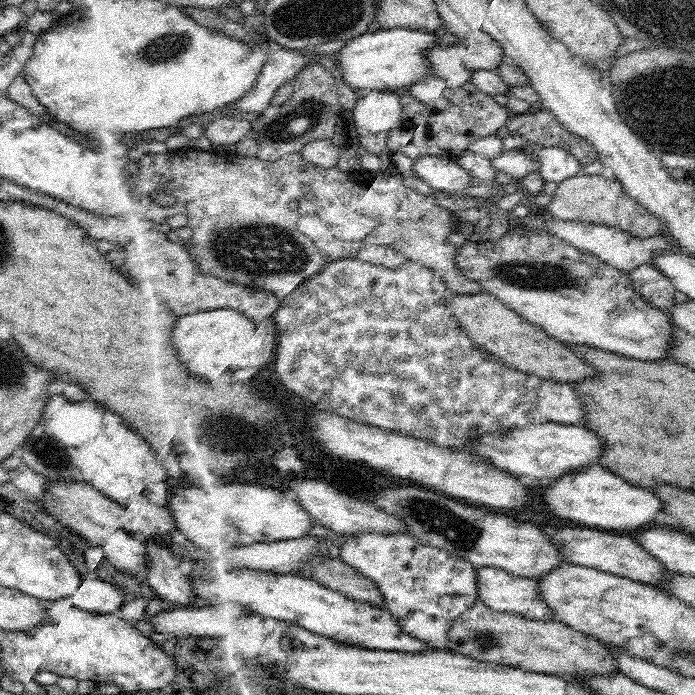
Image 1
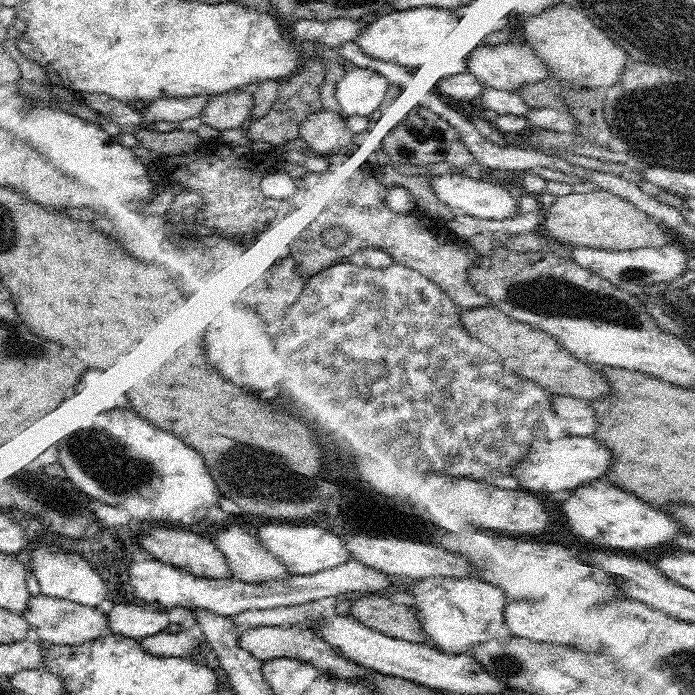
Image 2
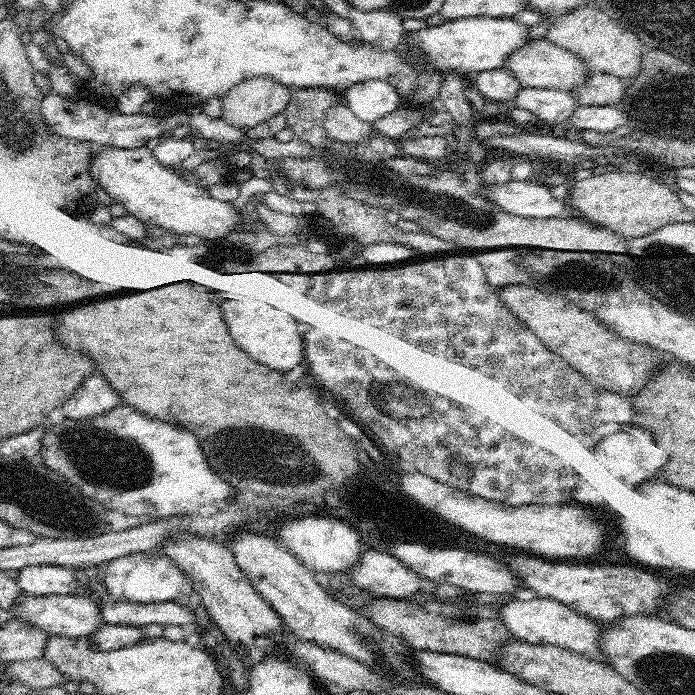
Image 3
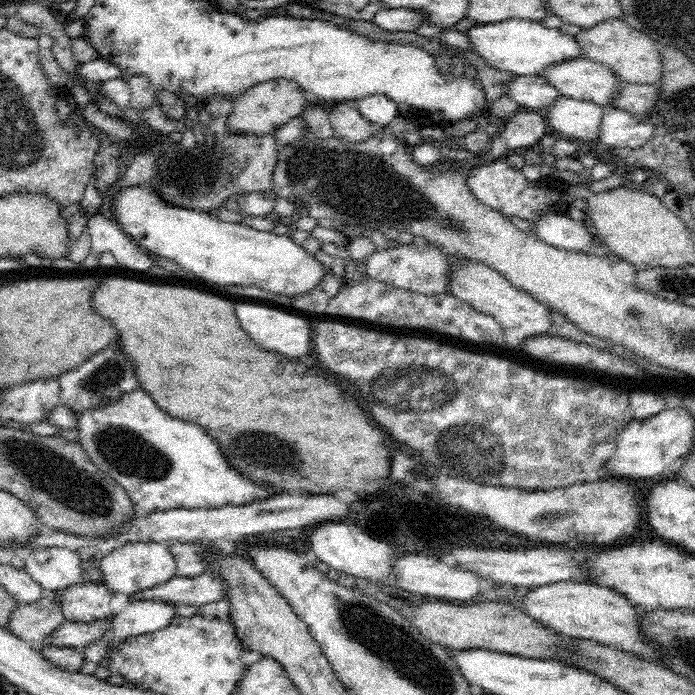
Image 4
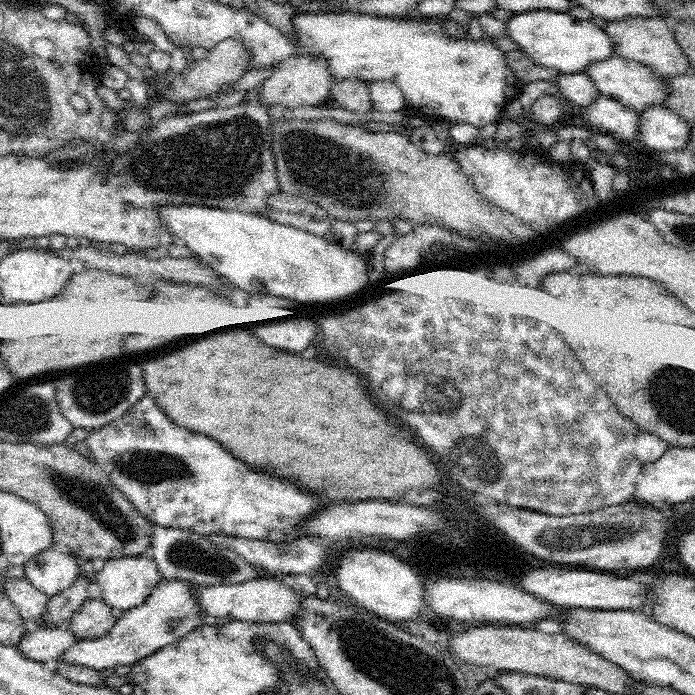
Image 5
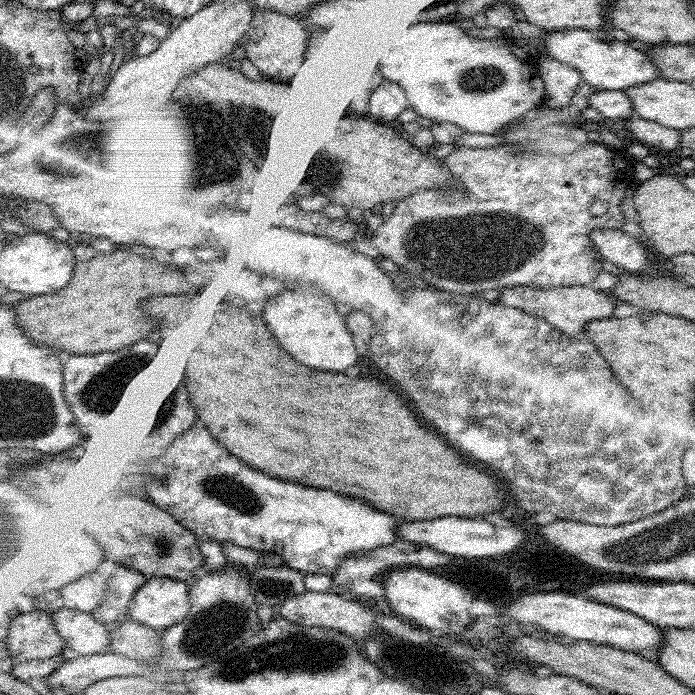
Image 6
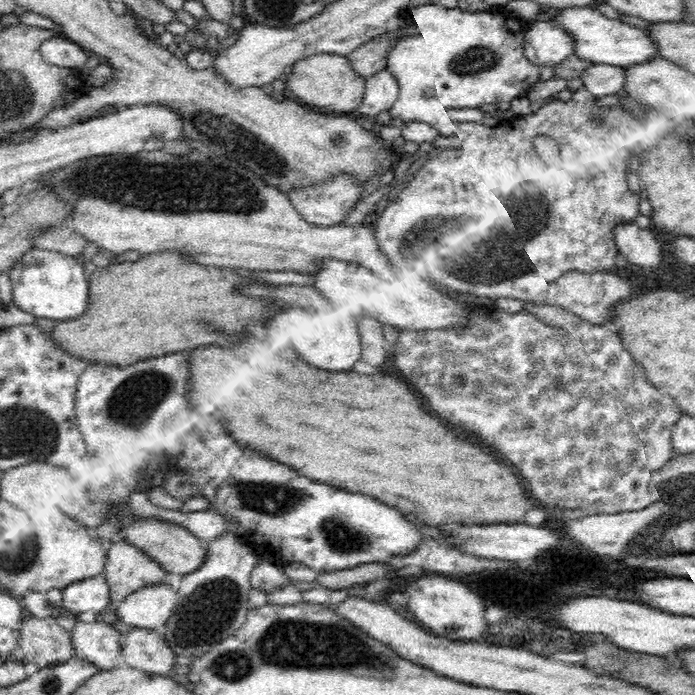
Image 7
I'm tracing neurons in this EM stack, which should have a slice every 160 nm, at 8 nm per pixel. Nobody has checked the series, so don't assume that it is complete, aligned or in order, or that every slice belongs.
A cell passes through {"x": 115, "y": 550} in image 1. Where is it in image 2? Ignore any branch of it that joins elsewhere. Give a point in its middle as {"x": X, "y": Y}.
{"x": 157, "y": 585}

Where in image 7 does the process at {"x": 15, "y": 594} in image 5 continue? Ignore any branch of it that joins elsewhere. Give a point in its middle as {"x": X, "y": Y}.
{"x": 100, "y": 643}

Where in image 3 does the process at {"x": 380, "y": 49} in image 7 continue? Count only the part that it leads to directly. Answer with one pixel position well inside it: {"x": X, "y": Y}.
{"x": 340, "y": 123}

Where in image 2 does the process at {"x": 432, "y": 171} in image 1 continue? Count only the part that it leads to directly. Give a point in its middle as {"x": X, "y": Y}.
{"x": 479, "y": 199}

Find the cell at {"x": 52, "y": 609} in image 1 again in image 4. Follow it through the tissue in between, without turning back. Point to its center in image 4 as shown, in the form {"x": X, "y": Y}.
{"x": 202, "y": 590}

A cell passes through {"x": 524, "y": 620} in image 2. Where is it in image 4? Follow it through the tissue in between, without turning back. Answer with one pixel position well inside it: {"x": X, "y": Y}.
{"x": 580, "y": 611}

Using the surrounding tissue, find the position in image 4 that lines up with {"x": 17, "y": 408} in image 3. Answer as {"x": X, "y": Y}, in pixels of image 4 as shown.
{"x": 20, "y": 379}

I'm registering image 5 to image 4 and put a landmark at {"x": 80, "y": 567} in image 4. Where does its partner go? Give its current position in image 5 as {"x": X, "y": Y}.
{"x": 72, "y": 573}

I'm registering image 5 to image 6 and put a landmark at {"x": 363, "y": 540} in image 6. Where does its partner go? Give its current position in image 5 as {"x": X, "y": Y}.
{"x": 338, "y": 527}

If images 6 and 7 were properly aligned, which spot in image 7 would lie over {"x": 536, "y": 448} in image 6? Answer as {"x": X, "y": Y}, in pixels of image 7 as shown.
{"x": 525, "y": 442}

